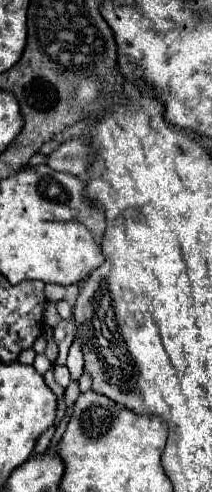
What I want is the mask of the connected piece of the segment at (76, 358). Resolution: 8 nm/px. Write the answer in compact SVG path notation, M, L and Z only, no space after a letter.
M75 337L71 349L69 349L69 357L67 357L67 367L71 369L71 379L79 381L81 373L83 373L83 343L79 337Z

